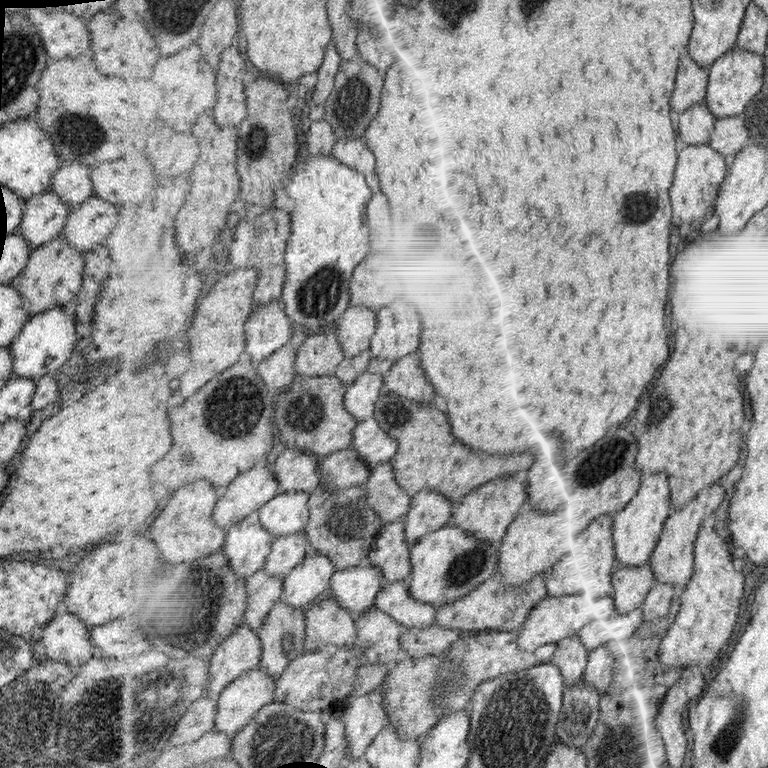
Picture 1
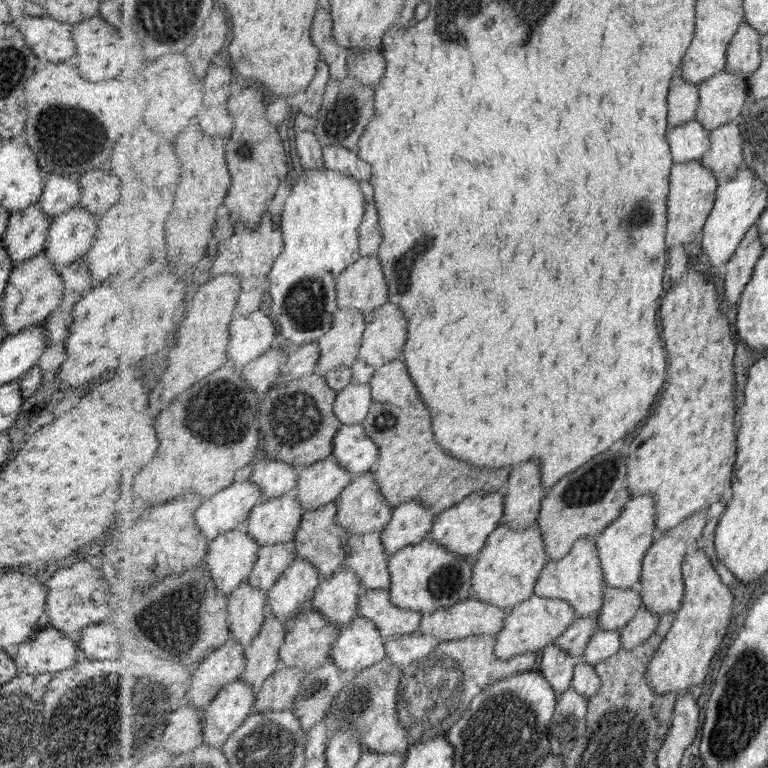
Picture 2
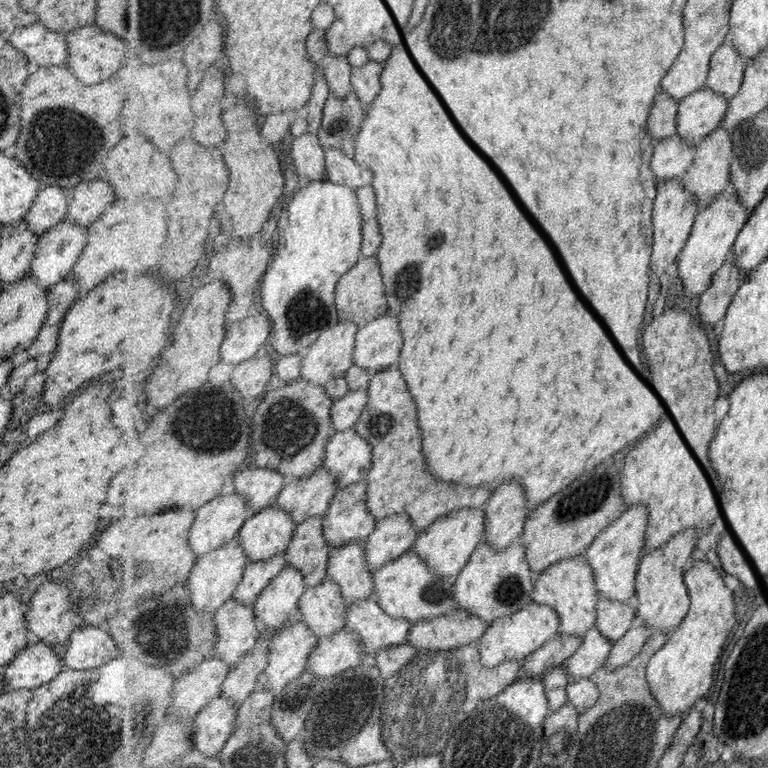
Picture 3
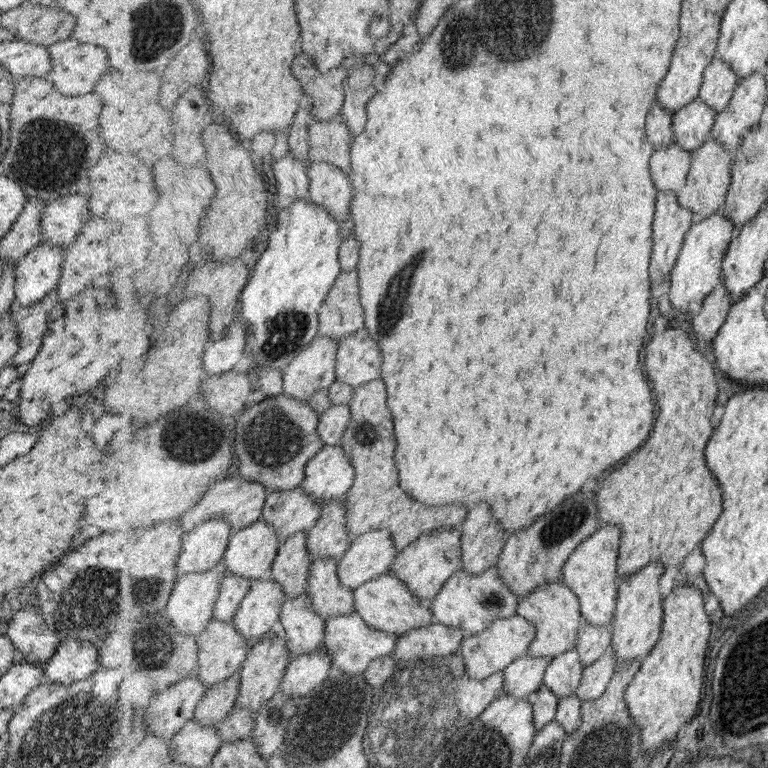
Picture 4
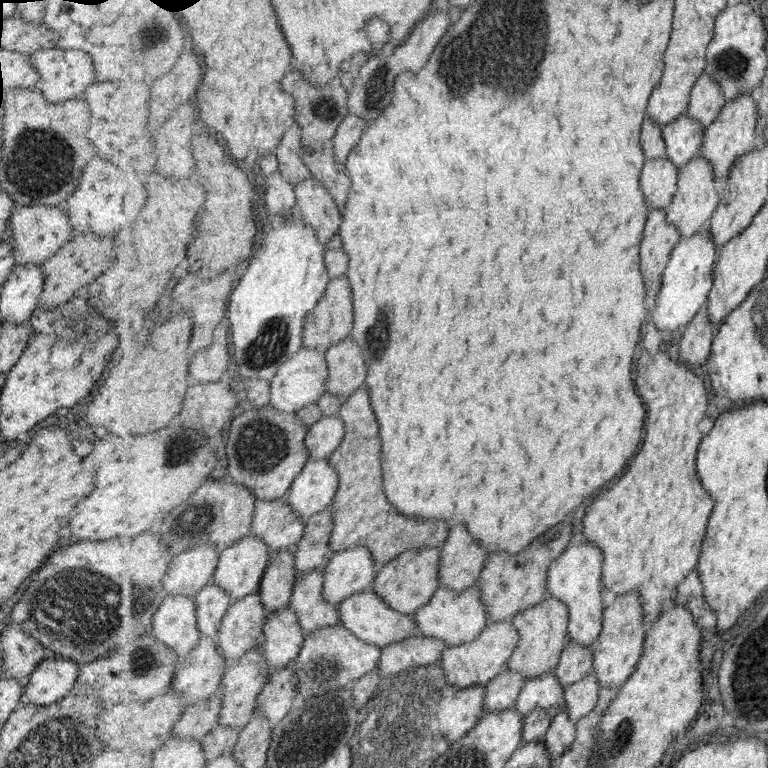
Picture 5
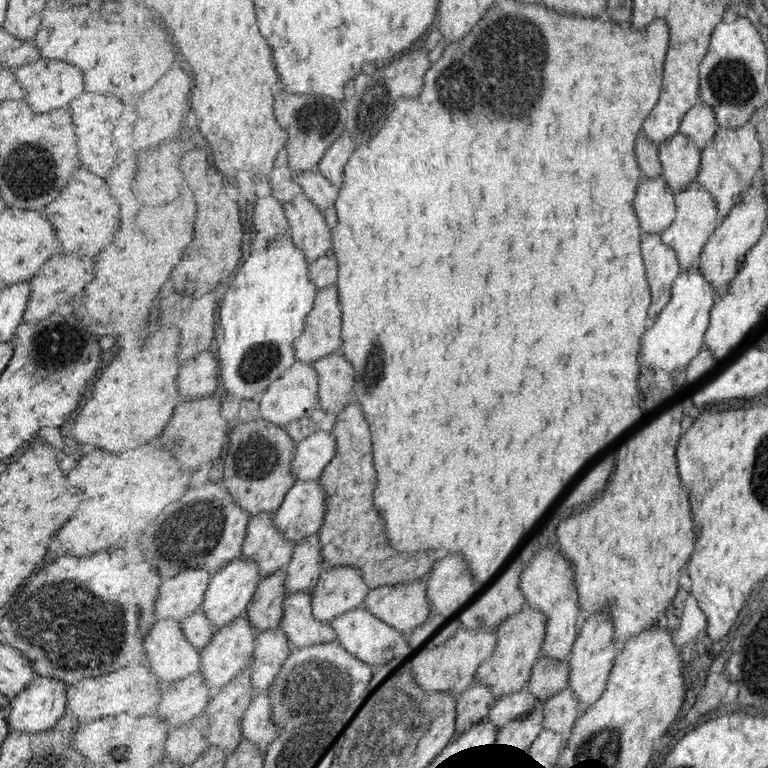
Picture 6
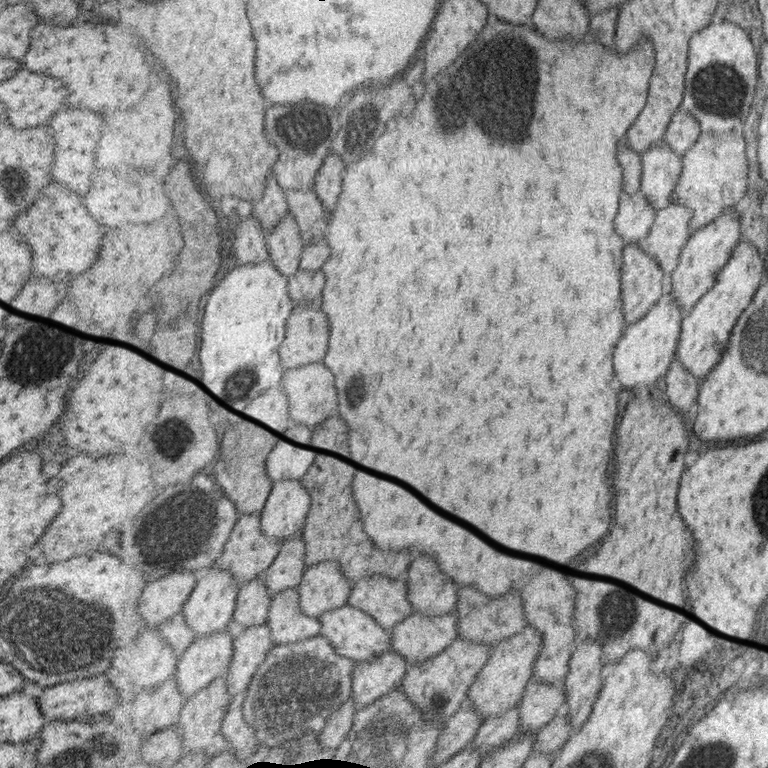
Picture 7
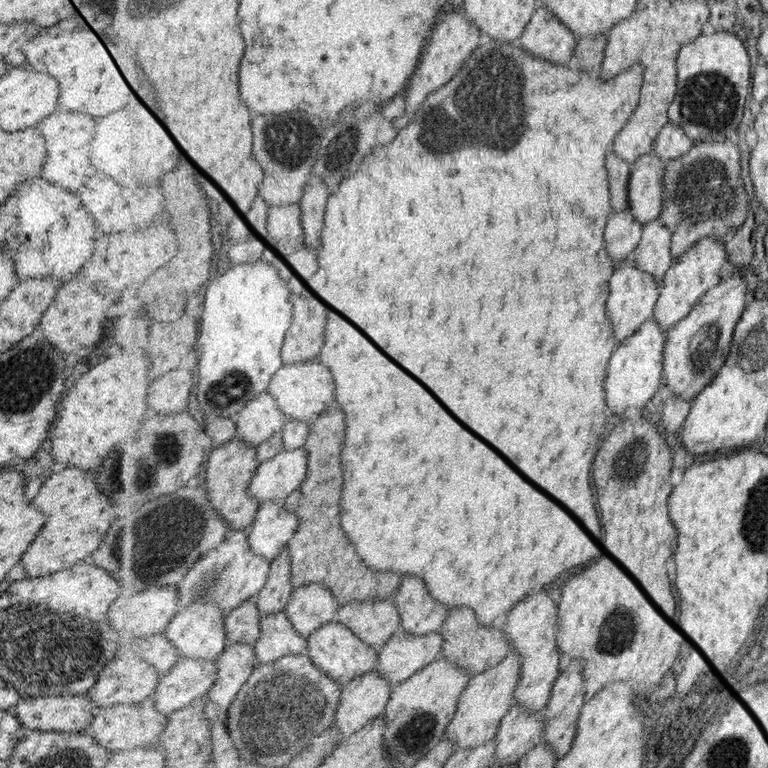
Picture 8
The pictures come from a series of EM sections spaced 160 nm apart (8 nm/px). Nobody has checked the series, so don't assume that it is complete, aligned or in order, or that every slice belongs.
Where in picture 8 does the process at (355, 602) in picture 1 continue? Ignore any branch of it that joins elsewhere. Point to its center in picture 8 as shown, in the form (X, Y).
(238, 663)

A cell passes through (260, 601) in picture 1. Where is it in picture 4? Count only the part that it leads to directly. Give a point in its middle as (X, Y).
(223, 649)

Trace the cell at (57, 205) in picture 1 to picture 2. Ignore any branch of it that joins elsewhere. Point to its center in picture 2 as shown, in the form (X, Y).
(25, 235)

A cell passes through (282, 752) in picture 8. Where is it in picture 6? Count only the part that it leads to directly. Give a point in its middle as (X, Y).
(318, 681)

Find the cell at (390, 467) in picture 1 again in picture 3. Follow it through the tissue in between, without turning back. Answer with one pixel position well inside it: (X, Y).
(348, 521)

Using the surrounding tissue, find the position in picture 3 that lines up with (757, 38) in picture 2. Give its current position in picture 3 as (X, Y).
(751, 42)

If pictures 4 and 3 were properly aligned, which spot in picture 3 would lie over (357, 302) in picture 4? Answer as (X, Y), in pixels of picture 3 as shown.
(365, 297)

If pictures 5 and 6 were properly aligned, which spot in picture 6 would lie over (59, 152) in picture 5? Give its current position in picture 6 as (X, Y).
(60, 153)

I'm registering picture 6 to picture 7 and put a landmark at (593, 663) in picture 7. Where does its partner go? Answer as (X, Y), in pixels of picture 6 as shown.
(582, 665)

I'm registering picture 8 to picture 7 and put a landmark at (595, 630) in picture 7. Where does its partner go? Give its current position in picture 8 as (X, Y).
(598, 634)

